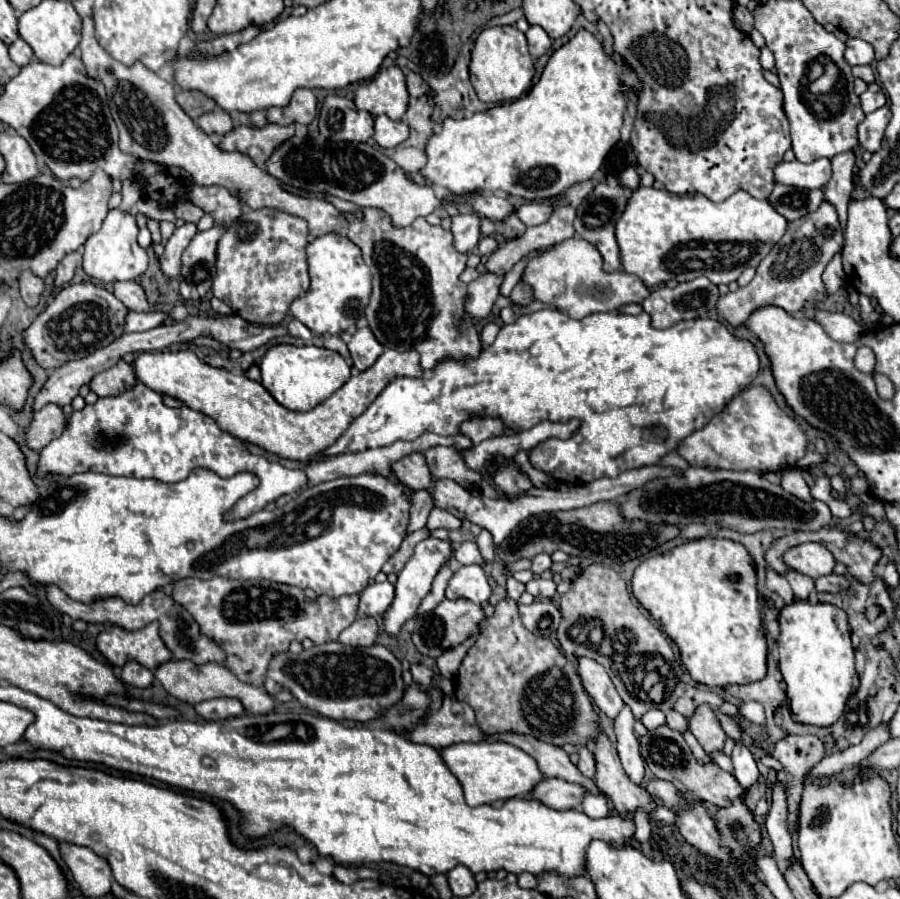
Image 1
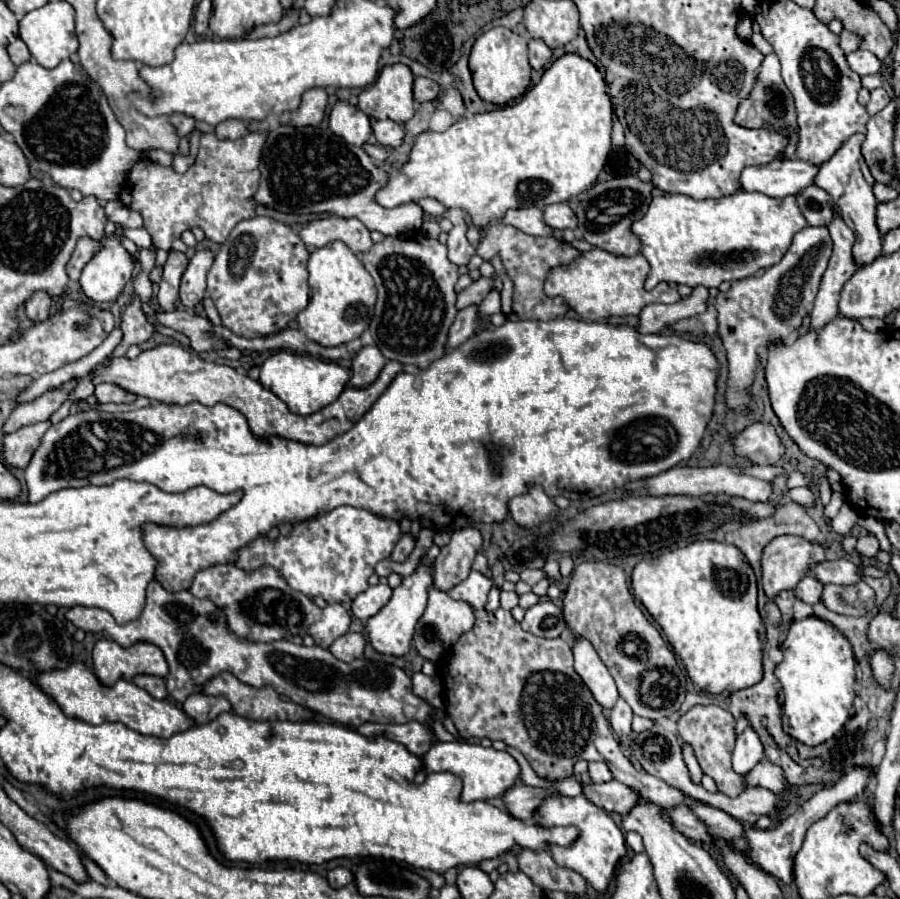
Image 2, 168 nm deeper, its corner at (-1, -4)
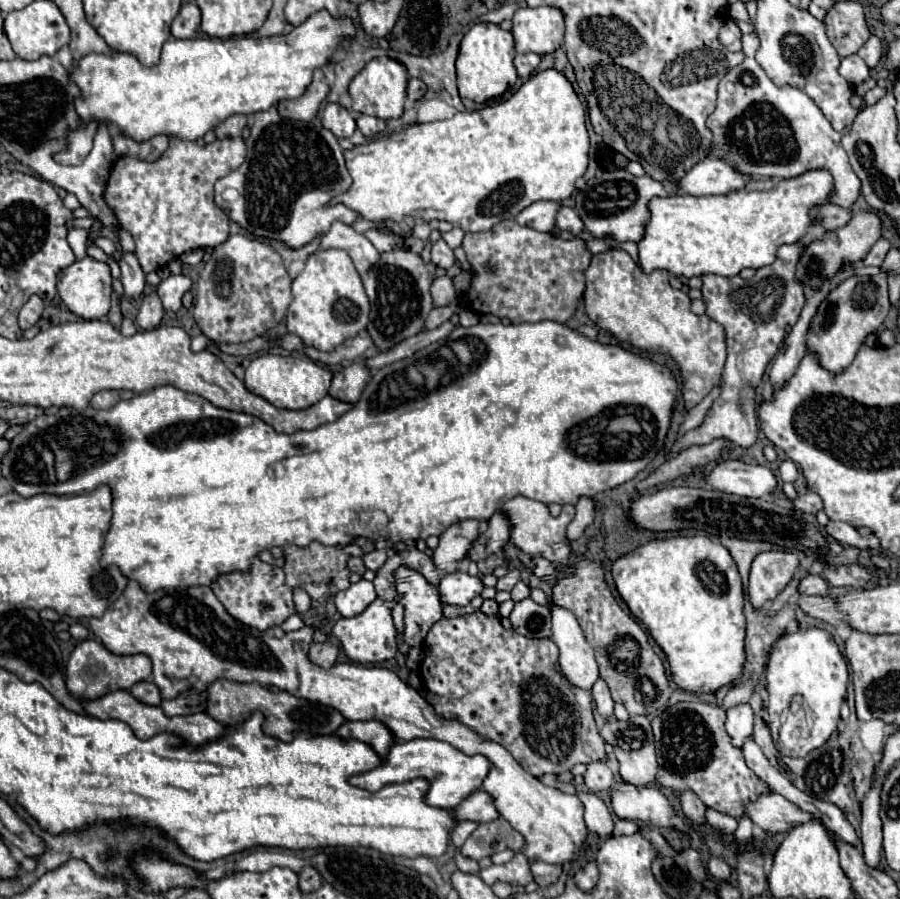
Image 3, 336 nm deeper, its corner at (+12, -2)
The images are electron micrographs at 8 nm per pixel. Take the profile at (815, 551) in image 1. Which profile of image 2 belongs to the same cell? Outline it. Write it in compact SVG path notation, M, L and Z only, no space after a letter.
M848 559L836 561L822 561L814 567L814 577L820 583L834 583L834 585L854 585L862 581L860 567Z

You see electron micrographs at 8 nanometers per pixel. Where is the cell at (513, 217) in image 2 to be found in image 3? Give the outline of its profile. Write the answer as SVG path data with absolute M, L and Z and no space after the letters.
M537 201L529 207L525 207L517 217L515 221L519 225L525 225L525 227L531 227L535 231L545 231L549 233L553 227L555 227L555 213L561 205L559 203L553 203L553 201Z

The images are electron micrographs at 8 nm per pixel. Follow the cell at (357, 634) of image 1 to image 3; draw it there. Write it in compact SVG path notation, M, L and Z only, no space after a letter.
M313 643L309 649L309 659L323 669L333 667L337 657L339 657L339 647L331 643Z

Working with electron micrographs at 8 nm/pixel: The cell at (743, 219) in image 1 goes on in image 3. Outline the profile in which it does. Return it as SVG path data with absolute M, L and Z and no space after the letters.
M807 171L795 179L751 179L743 191L727 193L727 195L669 195L669 197L653 197L649 201L649 221L645 223L645 235L637 243L639 245L639 265L643 273L651 273L655 269L665 269L677 277L703 277L707 273L733 277L739 275L741 269L751 267L759 269L771 265L775 261L777 247L783 243L795 243L805 237L807 227L813 225L809 221L809 209L813 205L821 205L827 201L829 191L833 189L833 179L829 171Z

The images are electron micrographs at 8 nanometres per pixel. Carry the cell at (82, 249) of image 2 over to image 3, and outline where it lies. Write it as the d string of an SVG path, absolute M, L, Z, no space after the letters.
M117 249L113 253L113 261L119 263L121 283L125 287L125 295L131 297L131 299L141 297L141 293L145 289L145 273L143 273L143 269L141 269L135 253L127 253L127 251Z

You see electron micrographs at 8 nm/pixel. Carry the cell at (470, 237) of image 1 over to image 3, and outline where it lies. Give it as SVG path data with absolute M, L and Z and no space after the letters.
M443 239L435 241L435 243L433 243L433 249L431 249L431 261L433 261L437 267L449 269L449 267L453 265L453 261L455 261L453 249L449 249Z

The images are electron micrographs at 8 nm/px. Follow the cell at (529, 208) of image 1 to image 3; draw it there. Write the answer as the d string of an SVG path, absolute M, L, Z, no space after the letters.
M561 207L561 209L557 211L557 221L555 221L555 225L557 225L559 229L565 229L565 231L573 233L573 235L577 235L577 233L583 231L583 223L581 223L579 215L575 213L575 209L571 209L571 207Z

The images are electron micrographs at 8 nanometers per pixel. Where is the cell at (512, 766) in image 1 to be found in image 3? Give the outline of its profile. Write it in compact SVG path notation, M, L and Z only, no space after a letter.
M411 739L411 741L399 741L391 747L387 759L383 765L375 767L373 771L367 771L359 777L351 777L351 783L357 787L363 787L367 791L377 791L383 785L391 783L405 783L415 777L425 777L431 781L431 787L425 795L425 801L433 807L441 809L455 809L469 793L475 793L481 787L481 781L489 775L489 769L493 763L483 755L465 755L459 749L451 747L449 743L437 741L437 739Z

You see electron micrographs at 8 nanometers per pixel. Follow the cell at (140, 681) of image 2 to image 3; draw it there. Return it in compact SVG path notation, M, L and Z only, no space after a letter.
M139 681L139 683L135 683L129 691L131 691L131 695L133 695L135 699L139 699L141 703L147 703L147 705L159 705L159 703L161 703L159 689L157 689L157 685L153 685L151 681Z

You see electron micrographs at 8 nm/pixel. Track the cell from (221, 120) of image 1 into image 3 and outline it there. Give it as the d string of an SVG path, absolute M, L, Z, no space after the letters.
M233 115L233 117L225 119L223 123L219 123L219 125L215 127L215 135L217 135L217 139L239 137L245 125L247 125L247 117L245 117L245 115Z

